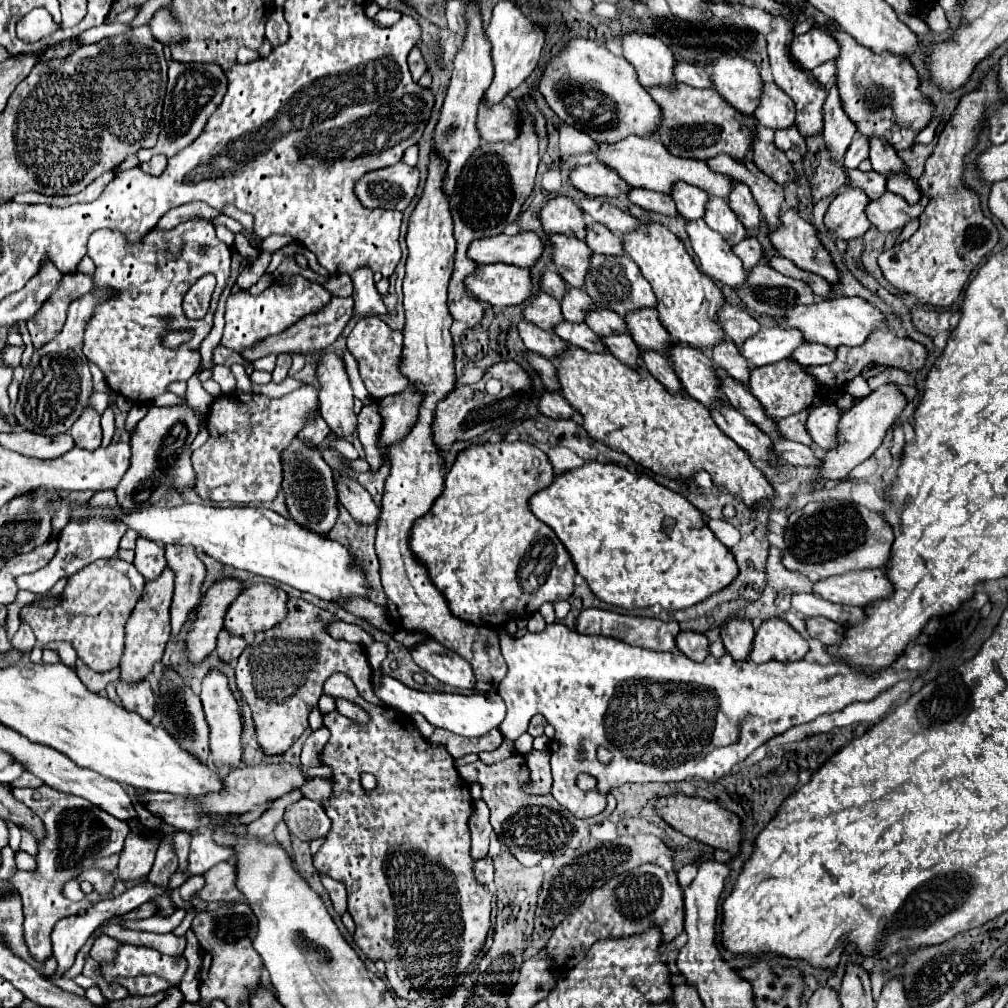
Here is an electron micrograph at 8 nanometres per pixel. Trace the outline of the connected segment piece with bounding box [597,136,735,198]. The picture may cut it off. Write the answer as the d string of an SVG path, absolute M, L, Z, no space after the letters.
M629 136L617 144L601 144L597 150L597 156L609 166L613 168L623 180L627 180L631 186L641 186L647 190L655 190L661 194L669 194L673 190L673 184L677 184L677 180L683 180L685 184L697 186L701 190L705 190L711 196L721 196L721 198L729 198L729 192L733 190L735 180L729 176L721 176L719 172L713 172L709 168L707 162L703 160L693 160L693 158L679 158L673 156L659 140L655 138L637 138L637 136Z

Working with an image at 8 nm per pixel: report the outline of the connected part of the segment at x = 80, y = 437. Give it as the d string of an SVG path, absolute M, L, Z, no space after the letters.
M85 408L85 412L77 418L77 422L71 426L69 434L75 440L75 446L85 450L95 450L101 446L101 424L99 414L91 408Z

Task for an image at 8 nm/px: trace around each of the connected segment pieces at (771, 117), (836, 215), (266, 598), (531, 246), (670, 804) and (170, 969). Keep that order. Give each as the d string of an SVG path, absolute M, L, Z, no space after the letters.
M773 82L765 84L763 96L761 96L761 102L755 114L757 114L759 124L771 130L795 126L795 104Z
M845 188L837 194L825 214L825 224L833 238L851 240L863 236L869 230L869 218L865 208L869 206L869 196L859 188Z
M269 582L253 584L245 588L239 598L229 606L225 616L225 628L239 636L269 630L285 620L287 600L287 592Z
M521 232L517 236L491 236L473 240L469 246L469 258L473 258L477 264L515 264L515 266L533 266L539 262L541 254L545 250L543 240L535 232Z
M675 794L675 796L663 796L659 798L657 806L655 806L657 814L669 822L675 830L687 834L689 838L695 838L703 844L709 844L713 848L723 848L729 854L739 854L741 850L741 818L725 808L719 806L719 802L715 800L703 800L703 798L691 798L691 796L683 796L683 794Z
M123 944L113 964L103 964L101 972L107 980L115 976L159 976L179 986L187 972L185 956L165 956L147 946Z

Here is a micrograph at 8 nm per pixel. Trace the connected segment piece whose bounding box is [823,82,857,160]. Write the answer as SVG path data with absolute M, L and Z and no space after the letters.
M833 82L823 104L823 134L833 160L843 158L855 132L857 132L857 126L853 124L853 120L849 120L847 112L843 110L837 84Z

